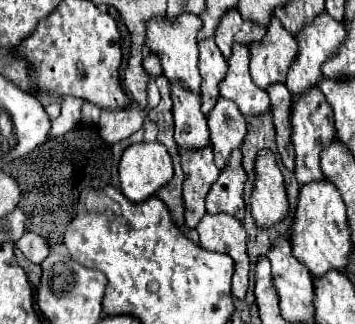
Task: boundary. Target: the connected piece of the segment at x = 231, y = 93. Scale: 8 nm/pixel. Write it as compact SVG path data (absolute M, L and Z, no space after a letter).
M233 46L233 56L229 58L227 64L229 64L229 72L227 72L225 80L219 84L221 96L233 100L233 102L239 106L241 114L247 116L247 118L249 118L249 116L267 114L267 112L269 112L269 96L255 86L255 82L253 82L253 78L251 78L251 74L249 74L249 50L247 50L245 46Z

